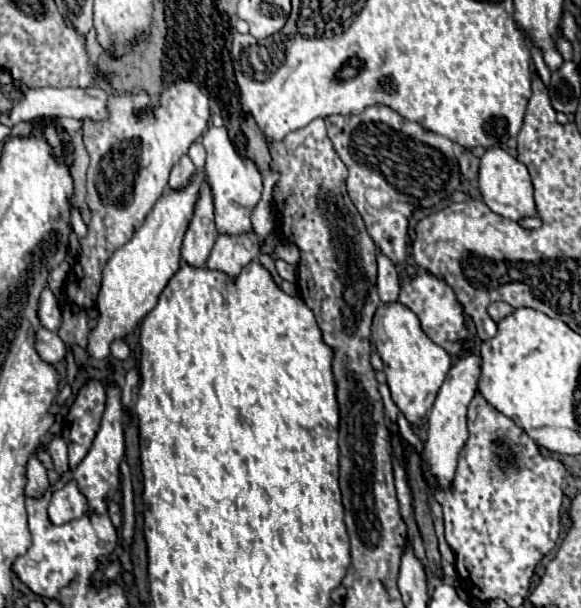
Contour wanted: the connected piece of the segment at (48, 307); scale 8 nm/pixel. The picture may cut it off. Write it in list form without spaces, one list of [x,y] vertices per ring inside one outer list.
[[[45,289],[41,293],[41,299],[39,299],[39,319],[41,319],[43,327],[49,329],[49,331],[57,331],[59,325],[61,325],[61,311],[59,311],[57,299],[51,293],[51,289]]]

